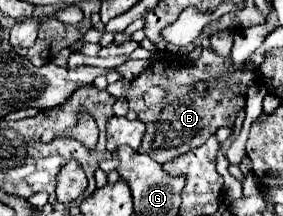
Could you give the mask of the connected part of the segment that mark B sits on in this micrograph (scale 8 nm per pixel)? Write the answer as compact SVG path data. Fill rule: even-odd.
M205 48L195 66L181 66L177 62L155 62L137 80L133 80L127 92L127 102L129 108L137 112L137 118L147 126L139 152L151 156L159 164L165 164L181 154L187 154L189 150L203 146L217 132L217 128L231 128L235 124L239 108L243 106L241 94L245 94L249 86L253 86L255 72L249 68L245 70L245 64L241 64L231 76L227 76L231 68L229 64L231 60L225 60L217 56L213 50ZM201 80L209 84L209 94L205 98L199 98L191 92L191 86ZM151 86L163 86L169 90L169 94L163 98L161 104L147 108L143 102L143 94Z

